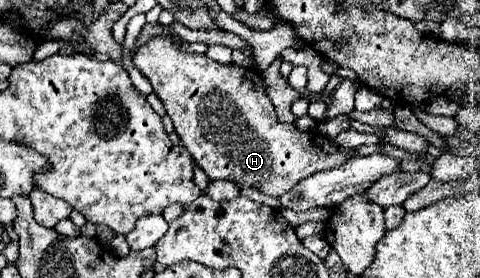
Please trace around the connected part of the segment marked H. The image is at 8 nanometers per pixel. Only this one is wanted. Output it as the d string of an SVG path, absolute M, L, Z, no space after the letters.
M152 36L146 44L138 46L134 64L154 86L154 92L174 122L174 130L180 136L182 146L192 154L192 160L208 174L210 180L232 180L238 186L252 186L268 196L282 196L306 176L340 166L350 158L350 150L338 148L322 134L300 132L294 124L278 122L274 106L264 92L262 76L254 68L220 64L210 60L206 54L182 52L168 36Z

